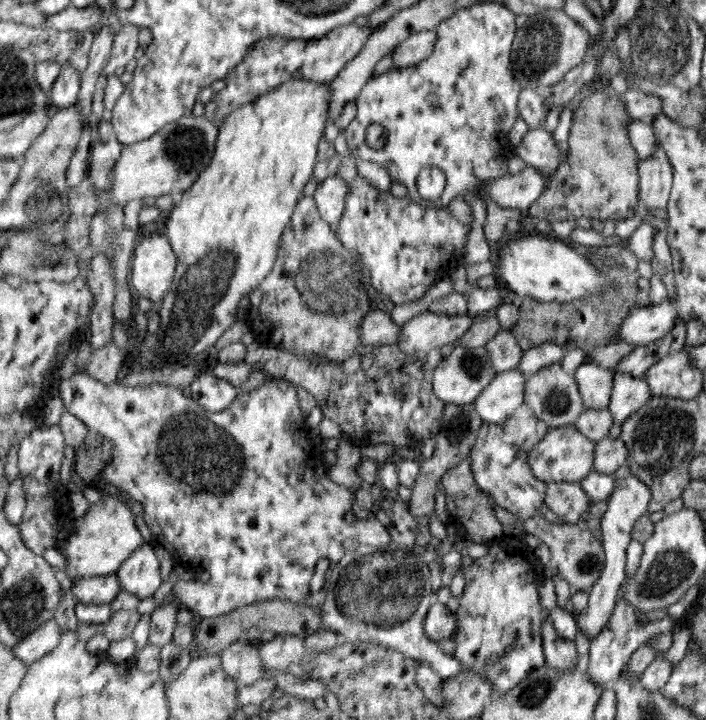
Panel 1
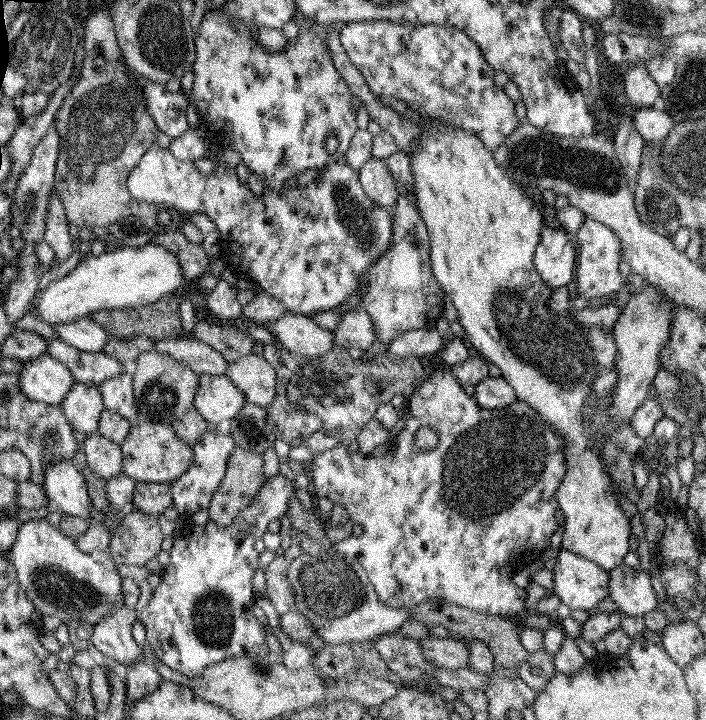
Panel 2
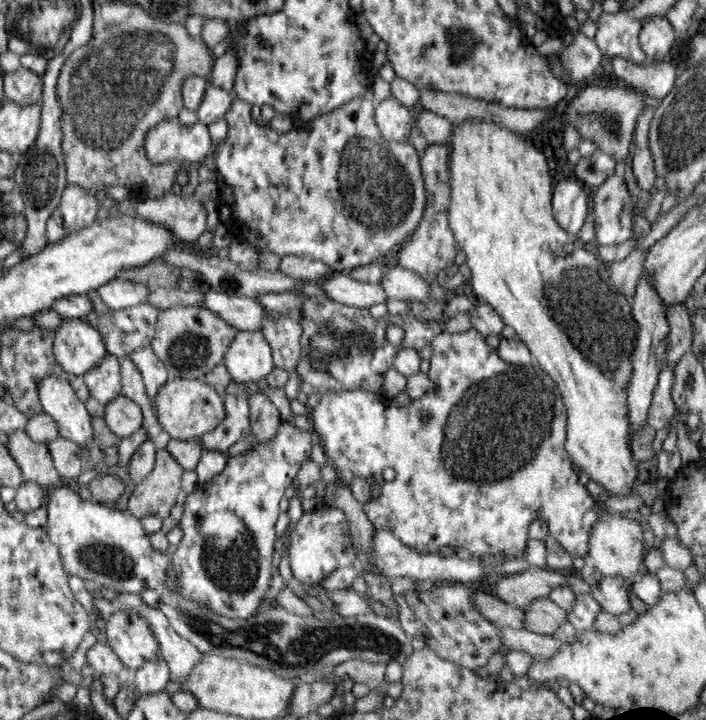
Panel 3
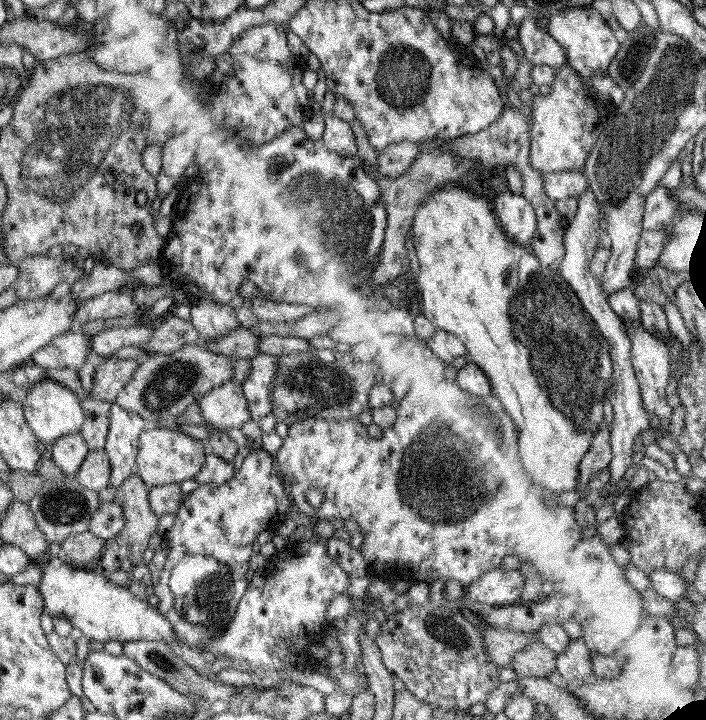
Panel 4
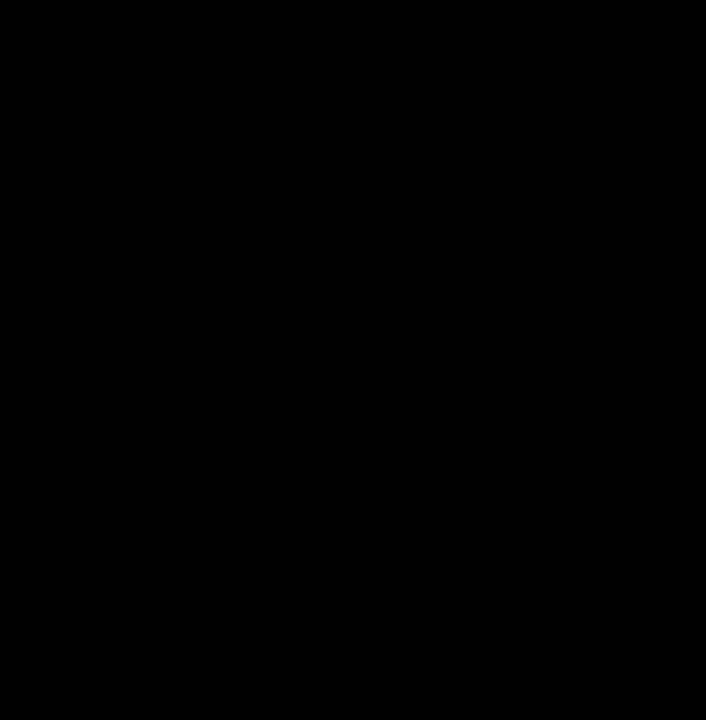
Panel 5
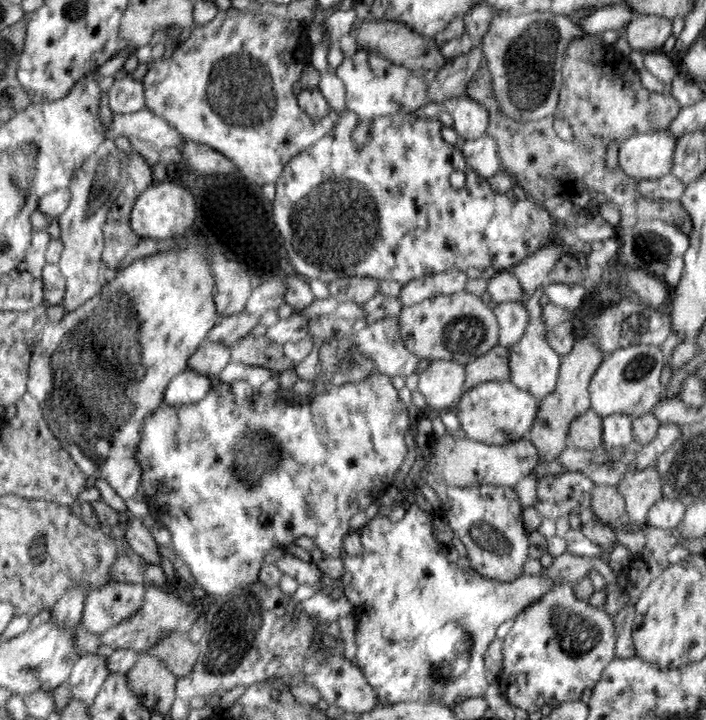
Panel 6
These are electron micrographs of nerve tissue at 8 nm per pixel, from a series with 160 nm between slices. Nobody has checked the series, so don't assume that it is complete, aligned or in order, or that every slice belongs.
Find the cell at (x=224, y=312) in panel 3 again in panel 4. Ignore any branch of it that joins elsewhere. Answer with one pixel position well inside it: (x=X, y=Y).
(x=242, y=343)

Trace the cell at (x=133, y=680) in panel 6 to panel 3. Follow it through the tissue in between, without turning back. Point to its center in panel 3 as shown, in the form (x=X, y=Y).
(x=544, y=617)

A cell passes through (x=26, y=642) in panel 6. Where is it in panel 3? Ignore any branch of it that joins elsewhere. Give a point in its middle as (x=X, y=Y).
(x=616, y=544)

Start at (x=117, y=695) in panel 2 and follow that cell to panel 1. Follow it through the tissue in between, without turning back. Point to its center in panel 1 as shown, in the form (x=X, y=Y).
(x=608, y=654)

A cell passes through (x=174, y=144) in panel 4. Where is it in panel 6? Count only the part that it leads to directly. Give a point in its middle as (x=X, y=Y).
(x=470, y=119)

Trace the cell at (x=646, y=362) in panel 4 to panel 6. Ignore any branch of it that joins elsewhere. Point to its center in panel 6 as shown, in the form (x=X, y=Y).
(x=96, y=186)

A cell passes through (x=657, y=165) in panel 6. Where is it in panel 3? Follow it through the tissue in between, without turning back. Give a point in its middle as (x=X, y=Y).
(x=15, y=129)

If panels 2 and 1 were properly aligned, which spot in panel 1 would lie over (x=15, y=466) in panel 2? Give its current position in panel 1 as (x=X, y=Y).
(x=690, y=466)

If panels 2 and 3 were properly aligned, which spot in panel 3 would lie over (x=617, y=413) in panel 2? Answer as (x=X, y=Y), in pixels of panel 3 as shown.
(x=634, y=365)

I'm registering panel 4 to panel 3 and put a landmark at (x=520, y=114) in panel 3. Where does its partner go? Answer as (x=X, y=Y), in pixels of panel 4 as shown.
(x=462, y=137)

